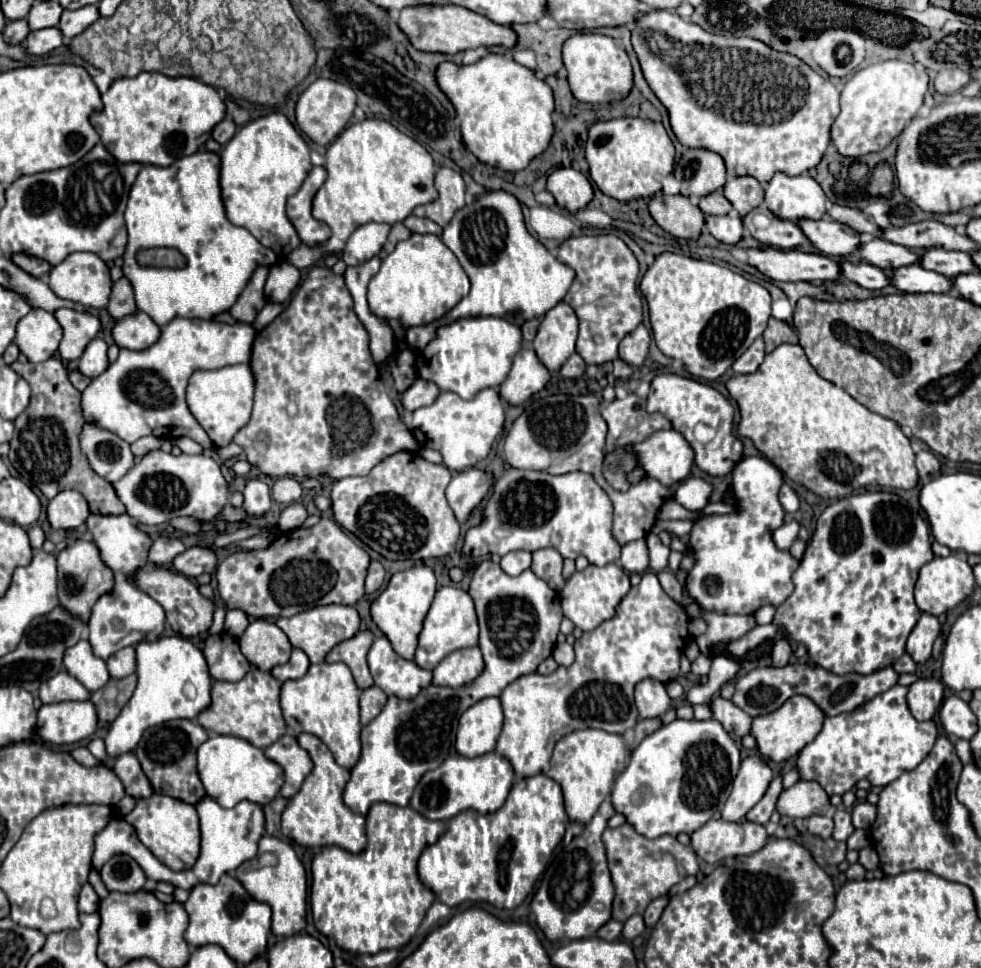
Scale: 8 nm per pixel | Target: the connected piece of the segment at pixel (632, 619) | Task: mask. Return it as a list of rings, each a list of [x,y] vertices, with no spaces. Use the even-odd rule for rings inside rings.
[[[645,573],[641,583],[631,587],[627,597],[621,601],[621,605],[617,607],[617,615],[613,619],[603,621],[595,631],[583,633],[575,641],[573,665],[559,667],[551,675],[539,675],[539,673],[523,675],[505,687],[505,691],[499,697],[505,713],[505,723],[497,739],[495,753],[503,755],[511,763],[517,779],[523,779],[537,773],[547,773],[555,743],[571,731],[593,727],[593,729],[603,729],[607,733],[623,735],[627,729],[635,727],[639,717],[633,705],[635,685],[643,679],[657,679],[661,683],[669,683],[679,677],[679,659],[689,643],[687,625],[689,625],[689,615],[685,607],[675,603],[659,587],[655,573]]]

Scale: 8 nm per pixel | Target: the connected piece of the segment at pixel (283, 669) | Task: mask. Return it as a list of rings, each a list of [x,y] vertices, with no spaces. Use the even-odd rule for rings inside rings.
[[[293,649],[291,659],[285,665],[279,665],[271,671],[271,675],[275,675],[275,679],[289,681],[289,679],[301,679],[309,669],[309,659],[301,649]]]

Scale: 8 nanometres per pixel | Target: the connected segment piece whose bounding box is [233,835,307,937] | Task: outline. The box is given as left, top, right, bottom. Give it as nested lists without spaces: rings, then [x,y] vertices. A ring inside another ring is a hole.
[[[263,835],[259,841],[259,853],[255,859],[245,861],[241,867],[235,869],[233,873],[235,879],[239,879],[239,883],[243,883],[245,891],[251,895],[251,899],[259,901],[259,903],[267,903],[273,911],[271,917],[271,931],[277,937],[287,937],[287,935],[295,935],[299,931],[305,929],[305,907],[307,907],[307,875],[305,875],[305,867],[301,865],[301,861],[297,859],[293,847],[277,837],[271,835]],[[265,853],[271,853],[277,857],[275,865],[261,865],[259,857],[263,857]]]

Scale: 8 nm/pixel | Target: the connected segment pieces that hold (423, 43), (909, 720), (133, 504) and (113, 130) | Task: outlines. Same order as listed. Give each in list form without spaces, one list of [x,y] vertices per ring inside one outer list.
[[[431,5],[427,7],[429,15],[431,15],[431,25],[423,25],[423,31],[407,31],[411,43],[415,49],[421,51],[439,51],[439,53],[459,53],[459,51],[467,51],[467,49],[479,49],[479,47],[493,47],[493,45],[501,45],[507,49],[513,49],[517,45],[517,35],[511,27],[503,27],[497,23],[491,23],[491,19],[459,7],[459,5]]]
[[[895,685],[855,711],[827,717],[821,733],[799,753],[797,767],[801,779],[817,781],[829,795],[843,795],[859,779],[867,779],[875,787],[885,787],[901,773],[915,769],[929,755],[937,739],[937,727],[933,721],[917,721],[911,715],[905,699],[907,689]]]
[[[161,449],[147,453],[135,467],[113,483],[119,499],[127,507],[127,515],[145,525],[165,523],[179,515],[189,515],[197,521],[215,519],[229,503],[229,485],[219,463],[209,455],[171,455]]]
[[[139,73],[137,77],[123,77],[111,83],[109,91],[103,95],[103,111],[91,115],[91,125],[101,137],[101,143],[119,163],[151,163],[159,167],[169,167],[175,159],[193,155],[211,137],[213,127],[225,117],[225,103],[219,93],[191,77],[165,77],[161,73]]]

